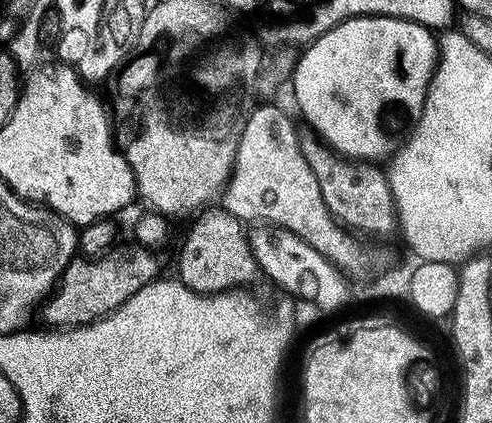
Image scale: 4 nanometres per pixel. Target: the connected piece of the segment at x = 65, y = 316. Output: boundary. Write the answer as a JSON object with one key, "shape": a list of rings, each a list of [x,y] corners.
{"shape":[[[132,247],[128,253],[108,252],[94,259],[73,259],[67,264],[59,279],[59,284],[51,290],[49,296],[42,302],[41,313],[48,321],[48,326],[75,329],[78,325],[91,325],[116,313],[123,304],[141,287],[156,280],[159,273],[159,253],[146,248]]]}

